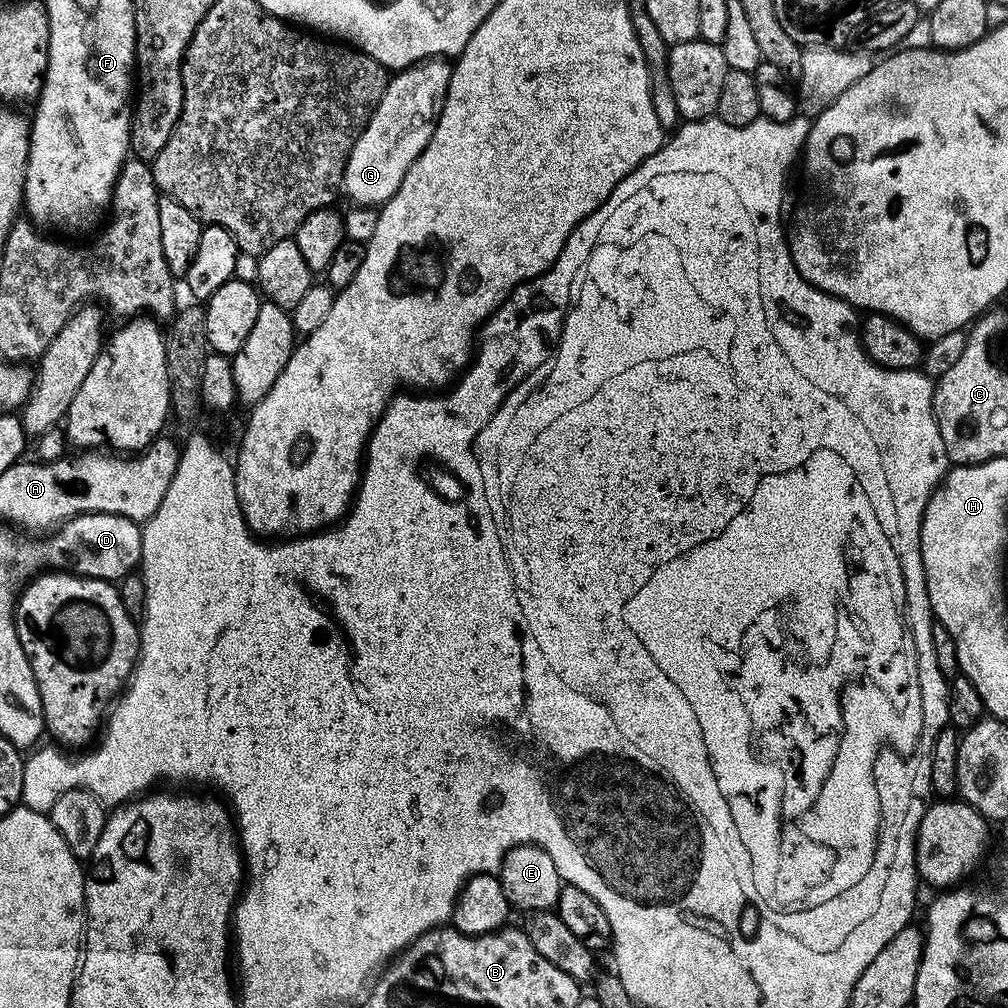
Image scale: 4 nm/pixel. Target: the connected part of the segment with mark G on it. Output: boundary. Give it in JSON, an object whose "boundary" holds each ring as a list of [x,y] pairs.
{"boundary":[[[437,58],[421,60],[419,64],[397,71],[389,79],[378,106],[354,142],[354,150],[350,150],[350,158],[346,162],[342,192],[353,200],[353,205],[383,206],[398,186],[402,186],[406,170],[410,170],[434,134],[451,77],[449,61]]]}

